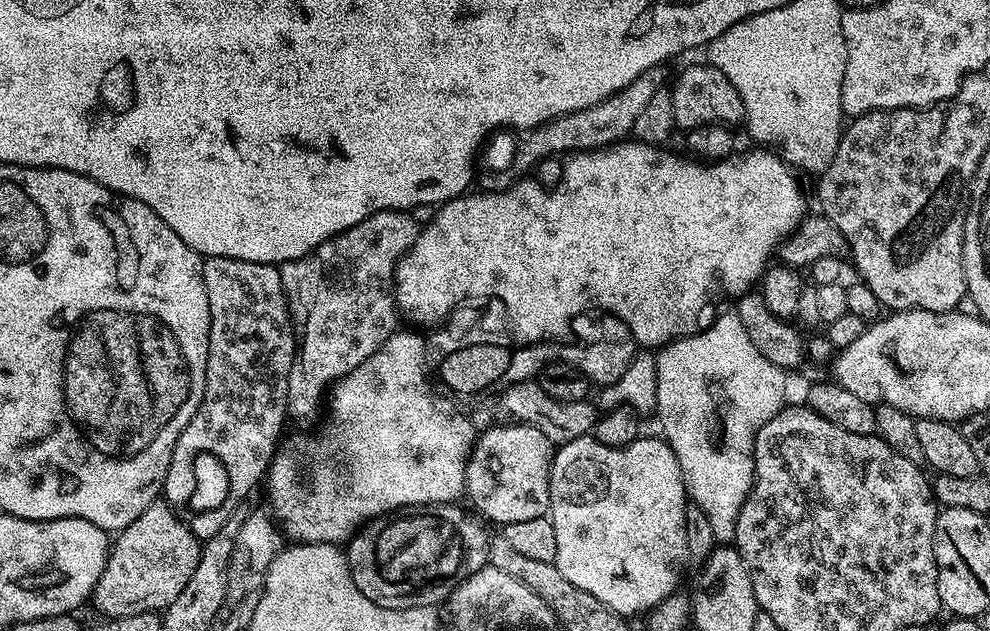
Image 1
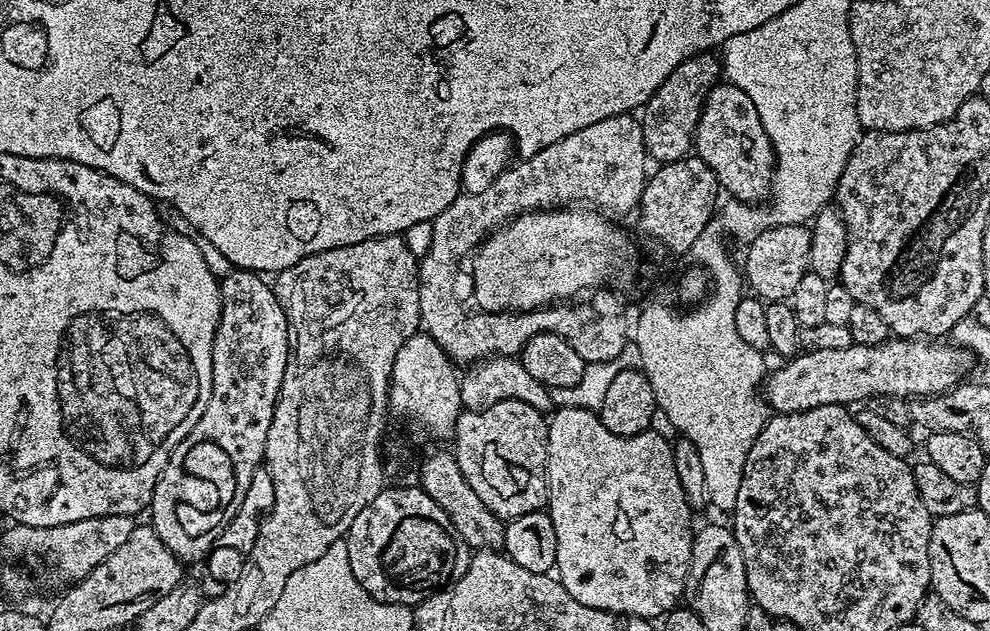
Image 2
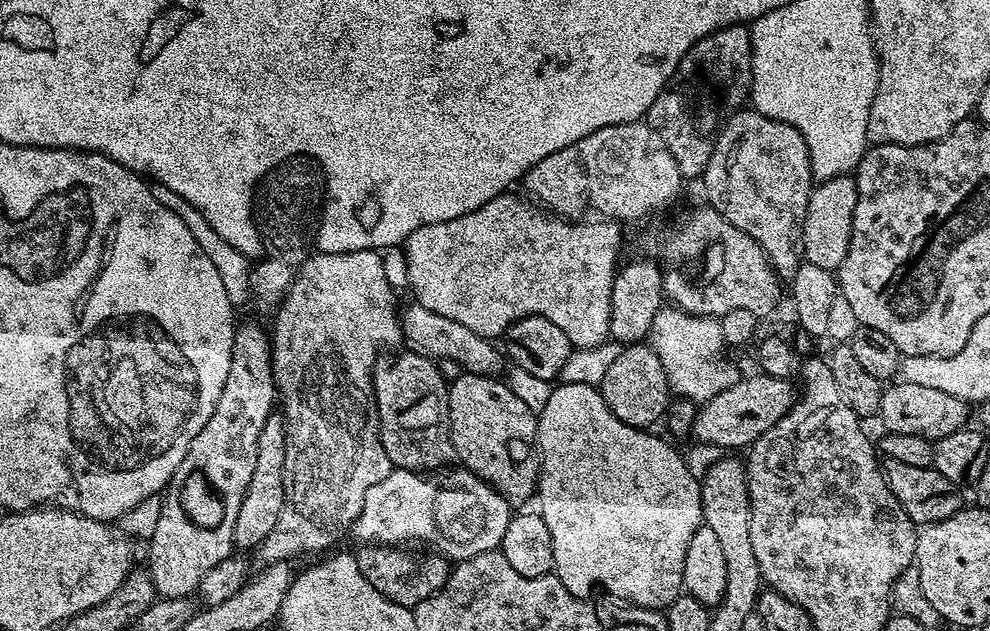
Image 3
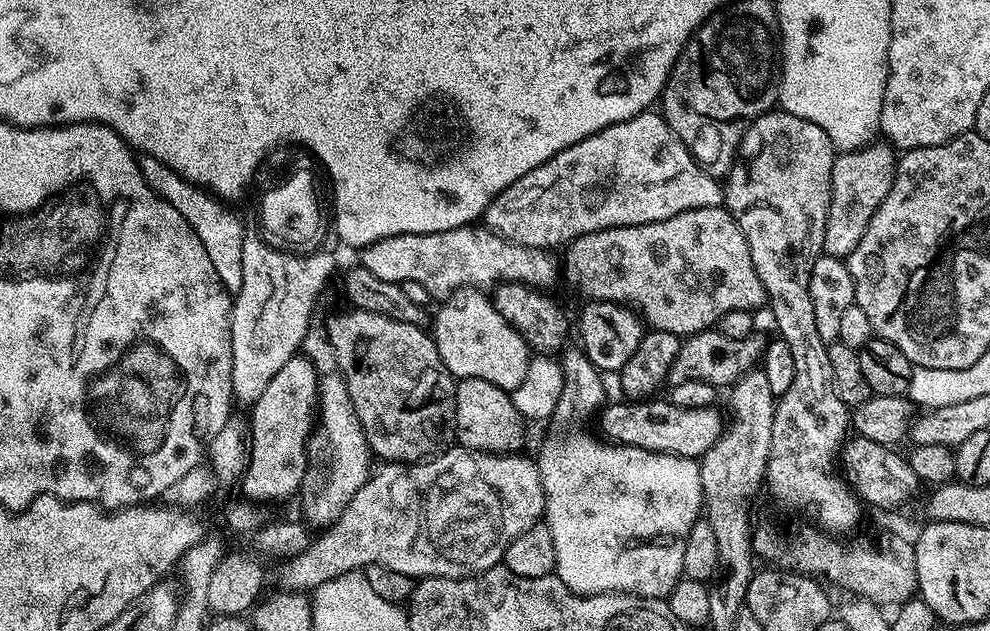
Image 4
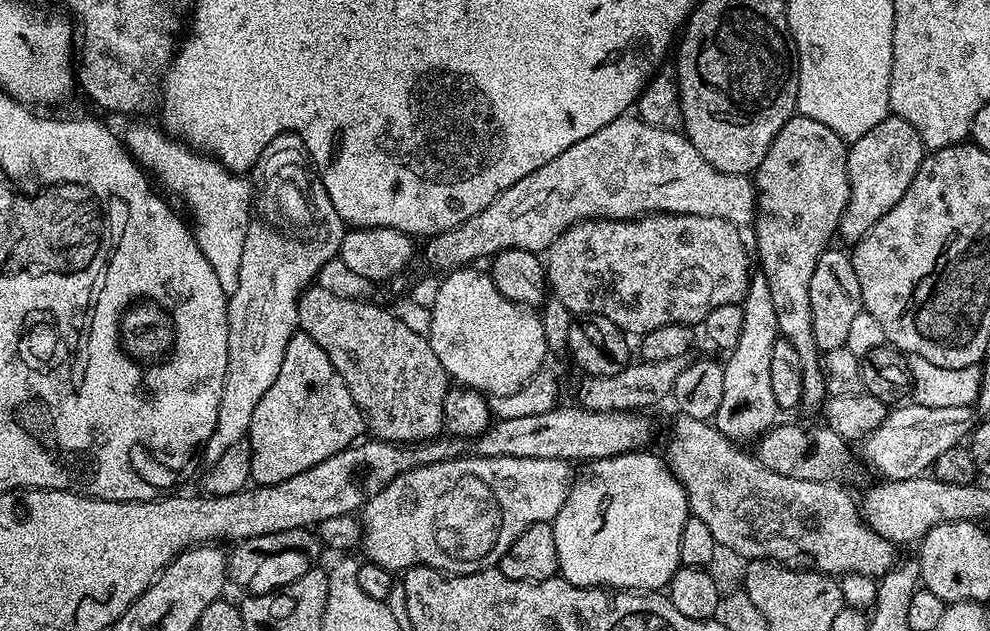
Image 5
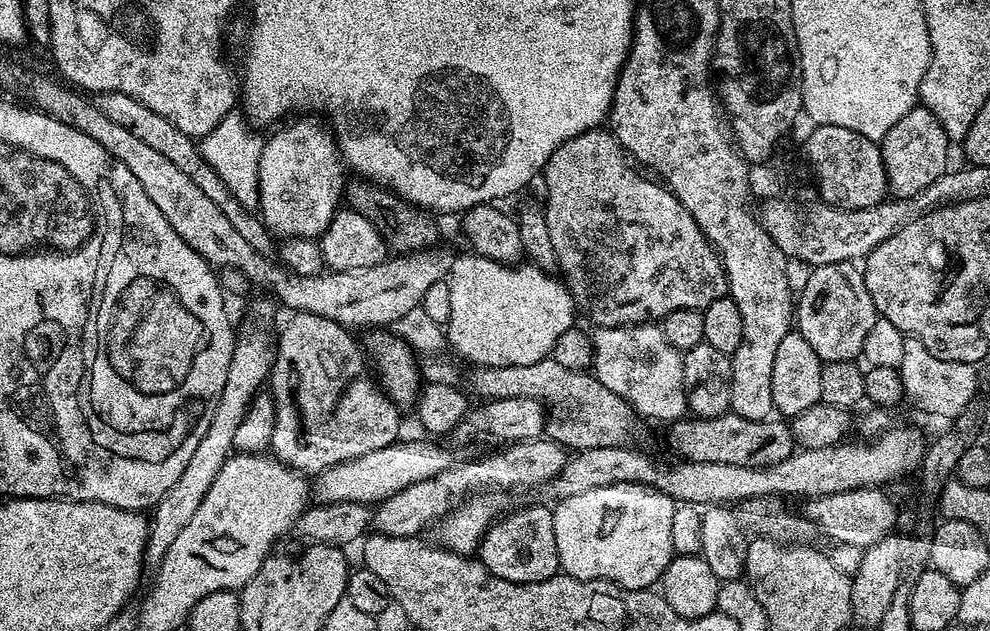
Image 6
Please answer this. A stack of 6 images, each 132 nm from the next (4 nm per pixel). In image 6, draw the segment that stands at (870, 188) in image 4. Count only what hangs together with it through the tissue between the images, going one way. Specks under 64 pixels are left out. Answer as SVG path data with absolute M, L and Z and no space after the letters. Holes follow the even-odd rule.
M921 104L902 114L902 118L898 118L898 122L894 122L890 130L886 130L879 145L888 179L888 191L897 200L918 194L949 167L948 152L952 147L951 141L941 123Z

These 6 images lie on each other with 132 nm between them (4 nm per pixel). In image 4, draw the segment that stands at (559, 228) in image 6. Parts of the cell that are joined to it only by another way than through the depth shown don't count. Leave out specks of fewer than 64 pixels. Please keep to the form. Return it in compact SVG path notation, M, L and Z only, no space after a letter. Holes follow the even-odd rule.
M723 206L686 210L662 222L591 232L573 240L566 252L566 272L584 298L625 302L639 313L649 329L657 332L687 338L719 325L722 314L730 314L730 310L752 312L766 304L766 293L754 270L746 238Z

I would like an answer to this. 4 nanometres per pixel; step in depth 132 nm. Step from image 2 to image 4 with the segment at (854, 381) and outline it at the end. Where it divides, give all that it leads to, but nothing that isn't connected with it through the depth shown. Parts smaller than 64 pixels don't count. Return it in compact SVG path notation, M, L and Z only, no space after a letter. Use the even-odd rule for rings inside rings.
M652 398L612 405L609 403L599 413L601 428L599 431L609 441L617 444L693 458L704 456L706 450L710 450L710 446L714 446L714 442L718 442L718 438L723 435L726 424L725 421L720 421L719 407L683 408L674 406L671 399L660 399Z

